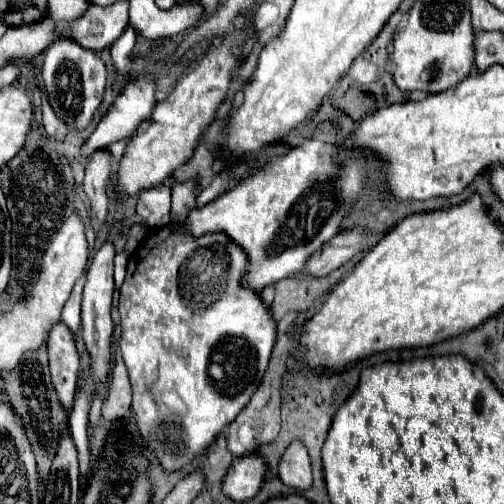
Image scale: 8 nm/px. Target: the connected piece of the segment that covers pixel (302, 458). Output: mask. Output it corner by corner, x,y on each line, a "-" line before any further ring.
293,442
283,460
279,462
279,480
285,486
297,488
297,490
309,490
313,484
313,472
311,462
305,446
301,442

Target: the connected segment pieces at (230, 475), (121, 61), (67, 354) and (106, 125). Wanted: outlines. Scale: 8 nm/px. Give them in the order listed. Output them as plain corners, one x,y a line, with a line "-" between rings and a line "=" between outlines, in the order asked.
257,452
243,458
233,458
233,464
223,480
223,492
235,502
253,498
263,484
265,470
267,462
=
127,26
125,28
125,34
119,36
119,40
115,40
115,44
111,44
111,58
119,70
121,76
125,76
129,72
129,66
131,66
131,48
133,48
133,42
137,38
137,32
135,28
=
55,324
51,328
47,348
49,348
51,380
59,396
59,404
69,416
69,412
73,410
75,392
77,392
79,352
75,348
75,338
65,324
=
145,74
135,84
129,84
117,98
113,108
103,116
97,130
83,142
81,156
91,156
95,148
109,146
117,140
129,140
137,126
149,118
155,108
155,86
151,74

